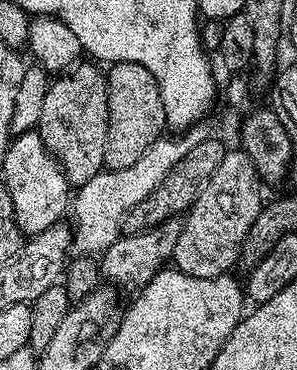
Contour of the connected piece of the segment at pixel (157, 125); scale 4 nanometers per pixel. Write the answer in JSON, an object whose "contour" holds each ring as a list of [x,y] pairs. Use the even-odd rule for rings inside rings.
{"contour":[[[134,62],[113,64],[107,69],[108,77],[108,141],[104,163],[109,169],[134,166],[142,154],[165,131],[162,94],[154,74],[146,66]]]}

